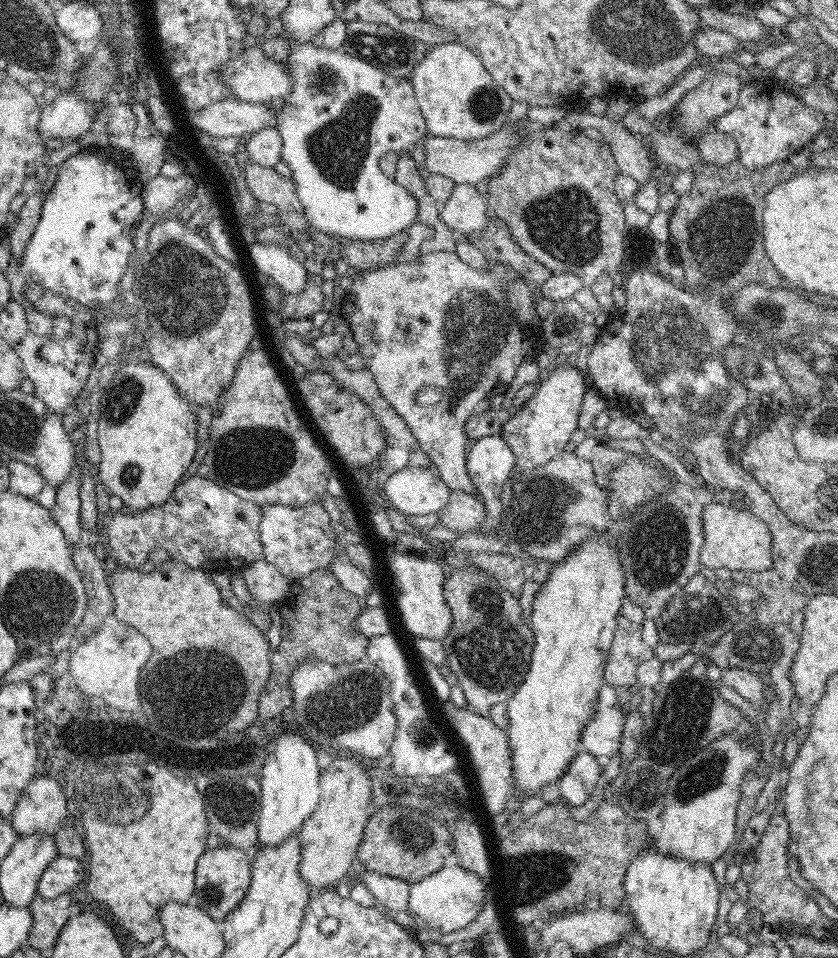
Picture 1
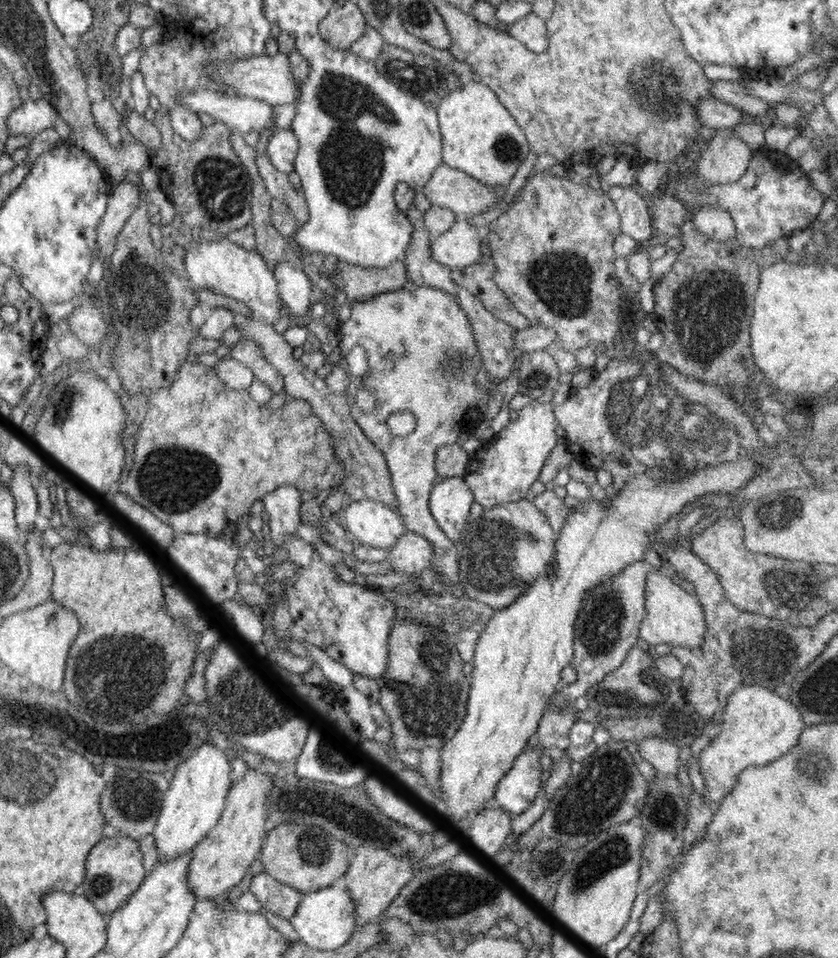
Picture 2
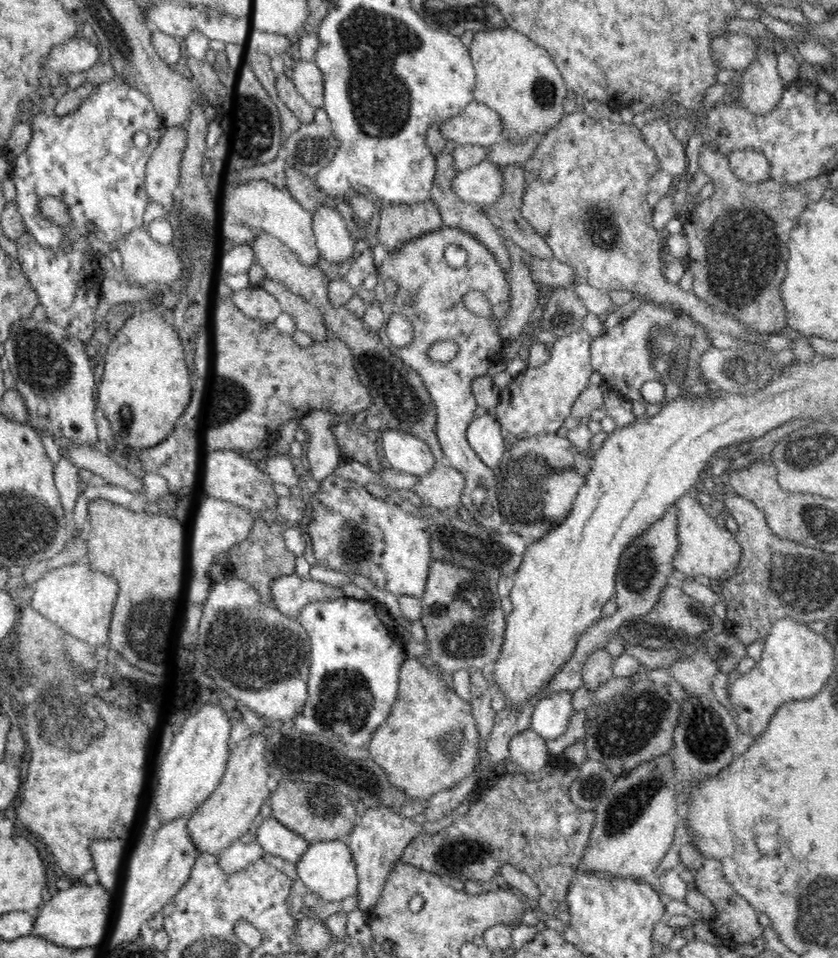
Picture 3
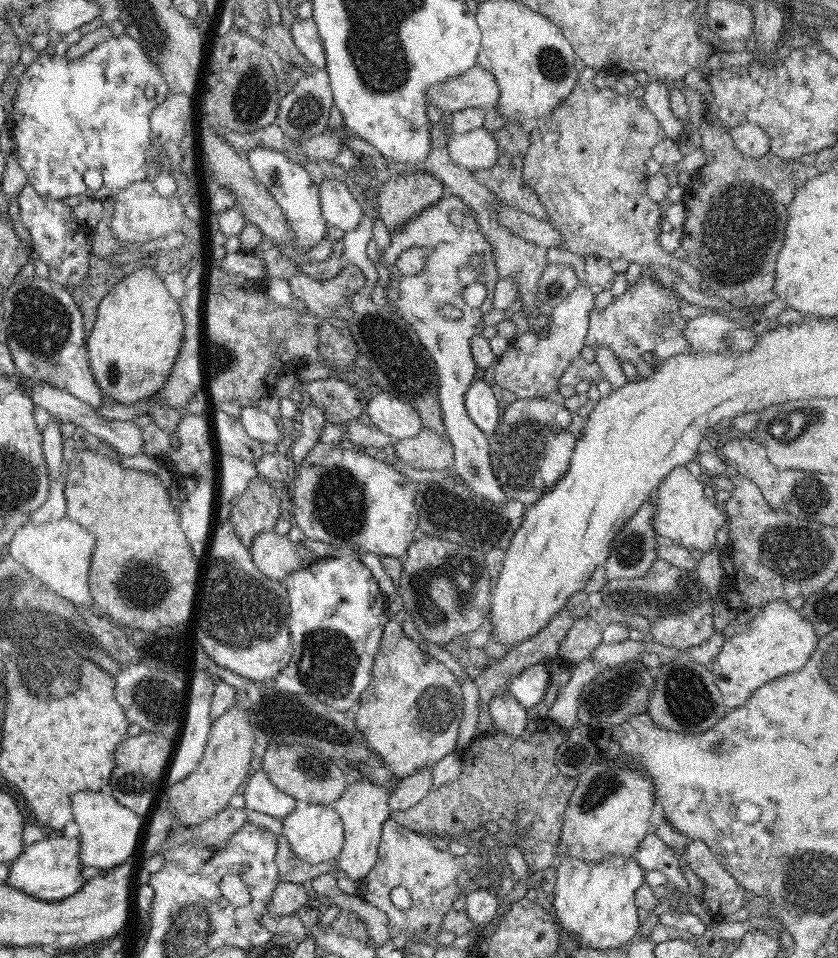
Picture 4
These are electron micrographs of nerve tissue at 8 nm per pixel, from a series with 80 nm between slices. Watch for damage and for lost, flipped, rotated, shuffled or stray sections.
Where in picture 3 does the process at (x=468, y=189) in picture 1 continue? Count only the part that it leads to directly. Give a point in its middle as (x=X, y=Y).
(x=483, y=185)

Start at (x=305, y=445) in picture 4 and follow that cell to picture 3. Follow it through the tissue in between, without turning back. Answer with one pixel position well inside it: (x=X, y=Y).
(x=324, y=453)

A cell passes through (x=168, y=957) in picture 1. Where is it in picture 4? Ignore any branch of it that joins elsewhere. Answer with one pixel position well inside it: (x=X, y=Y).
(x=50, y=872)

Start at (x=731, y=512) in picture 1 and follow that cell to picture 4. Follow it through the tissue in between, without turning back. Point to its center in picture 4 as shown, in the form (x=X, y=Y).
(x=684, y=514)

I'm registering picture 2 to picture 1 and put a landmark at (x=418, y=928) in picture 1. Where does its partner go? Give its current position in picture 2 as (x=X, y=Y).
(x=304, y=941)

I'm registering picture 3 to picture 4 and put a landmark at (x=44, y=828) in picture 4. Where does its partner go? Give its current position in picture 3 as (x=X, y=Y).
(x=61, y=878)

